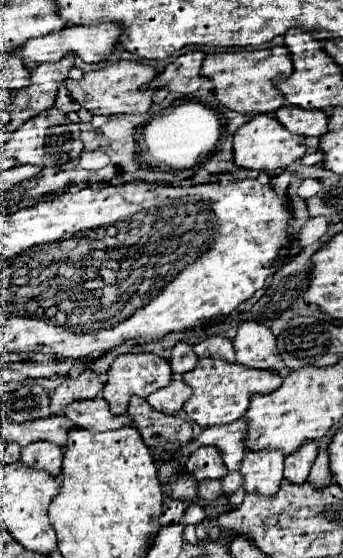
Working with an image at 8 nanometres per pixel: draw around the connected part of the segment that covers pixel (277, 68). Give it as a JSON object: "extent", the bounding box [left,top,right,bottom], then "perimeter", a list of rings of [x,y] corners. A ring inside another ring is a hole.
{"extent":[202,45,294,113],"perimeter":[[[286,45],[256,49],[254,51],[242,50],[234,53],[212,53],[206,55],[202,73],[214,81],[214,95],[216,99],[232,111],[238,113],[272,113],[280,109],[286,97],[274,85],[274,79],[290,77],[294,71],[290,51]]]}

